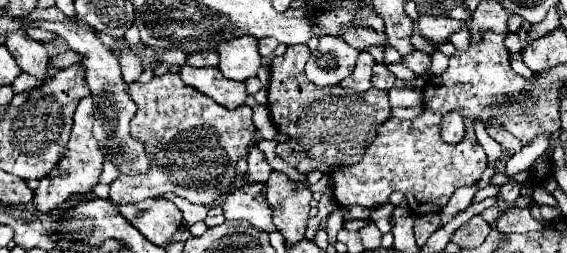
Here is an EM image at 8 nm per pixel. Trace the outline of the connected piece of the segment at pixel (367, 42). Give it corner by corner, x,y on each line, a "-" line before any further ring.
355,25
349,27
349,31
345,31
343,39
359,51
365,51
371,45
385,45
387,43
385,33
375,33
373,29
361,29
361,27
355,27

